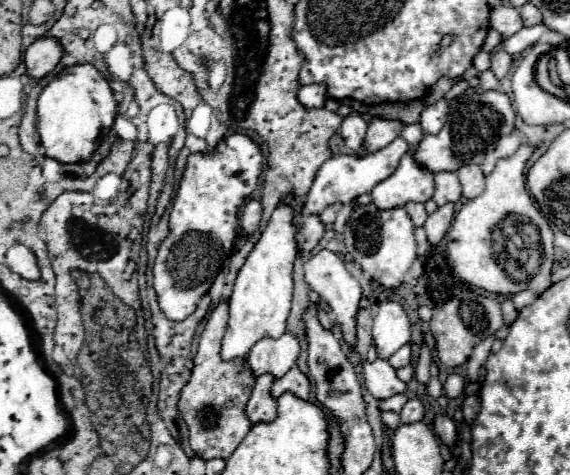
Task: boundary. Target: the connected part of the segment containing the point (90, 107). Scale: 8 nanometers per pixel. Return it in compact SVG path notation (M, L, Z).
M92 64L64 68L38 98L38 134L42 152L62 164L88 162L98 148L100 134L114 126L116 110L116 94Z

